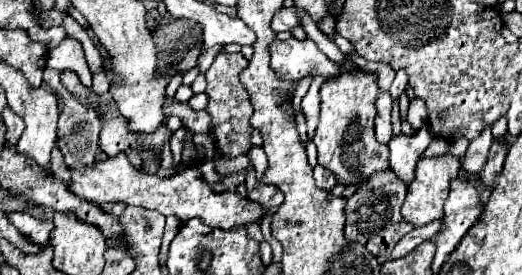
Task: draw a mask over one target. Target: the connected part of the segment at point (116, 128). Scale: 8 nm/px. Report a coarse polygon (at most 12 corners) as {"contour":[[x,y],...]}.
{"contour":[[123,116],[103,124],[99,146],[107,156],[127,154],[139,168],[141,150],[159,148],[171,136],[161,126],[137,136]]}

